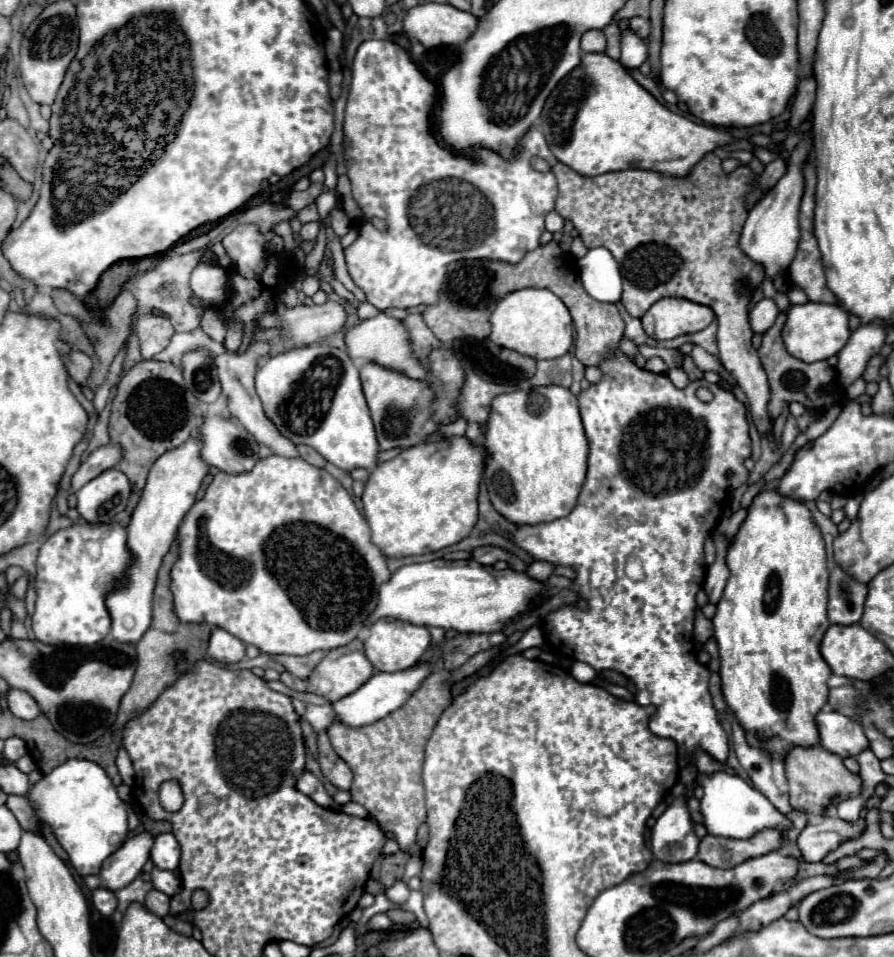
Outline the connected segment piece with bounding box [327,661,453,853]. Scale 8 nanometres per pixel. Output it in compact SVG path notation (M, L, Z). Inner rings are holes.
M439 661L435 671L423 681L419 691L415 691L411 699L389 717L361 729L349 729L339 719L333 719L331 727L327 729L333 749L355 773L351 785L353 801L361 803L385 831L395 835L401 851L419 851L415 835L419 825L427 819L425 789L421 781L423 755L441 713L453 703L449 677L451 671L447 671Z

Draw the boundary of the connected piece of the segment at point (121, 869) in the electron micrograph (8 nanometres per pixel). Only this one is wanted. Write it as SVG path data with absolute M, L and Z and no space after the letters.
M139 833L127 839L117 853L109 855L101 865L99 879L101 887L109 891L117 891L129 885L143 869L145 861L149 859L149 849L153 845L153 837L149 833Z

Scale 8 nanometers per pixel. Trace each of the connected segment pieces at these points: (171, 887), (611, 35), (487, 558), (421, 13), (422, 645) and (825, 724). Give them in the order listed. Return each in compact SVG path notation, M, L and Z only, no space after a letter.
M153 867L151 871L151 881L153 881L153 887L167 893L167 895L175 895L181 891L181 883L177 879L177 875L173 871L163 871L163 869L157 869Z
M611 23L605 27L605 35L607 35L607 55L611 59L615 59L617 55L617 23Z
M493 545L473 549L473 561L481 563L481 565L493 565L497 561L507 561L509 567L513 567L517 571L527 571L527 565L519 557L515 557L513 553L509 553L501 547L493 547Z
M425 3L425 5L413 7L411 11L407 11L403 27L405 27L407 35L415 37L429 49L429 47L439 47L439 45L465 43L469 39L469 33L473 33L473 29L477 29L477 21L479 19L475 15L471 15L467 11L459 11L449 3Z
M375 621L369 627L369 635L365 639L365 655L373 663L377 671L403 671L413 667L417 661L421 661L423 653L431 645L431 635L427 627L409 625L405 621Z
M821 711L815 721L821 735L821 747L839 757L855 757L869 747L863 725L857 719L839 711Z

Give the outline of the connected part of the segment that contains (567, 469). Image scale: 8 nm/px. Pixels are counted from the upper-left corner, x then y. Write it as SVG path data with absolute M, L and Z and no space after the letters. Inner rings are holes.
M547 385L497 395L493 399L491 415L487 421L485 449L485 485L489 487L487 491L493 507L505 519L509 519L515 525L537 525L543 521L555 521L571 513L571 509L577 503L581 485L585 481L589 445L579 417L577 397L569 389L559 385Z

